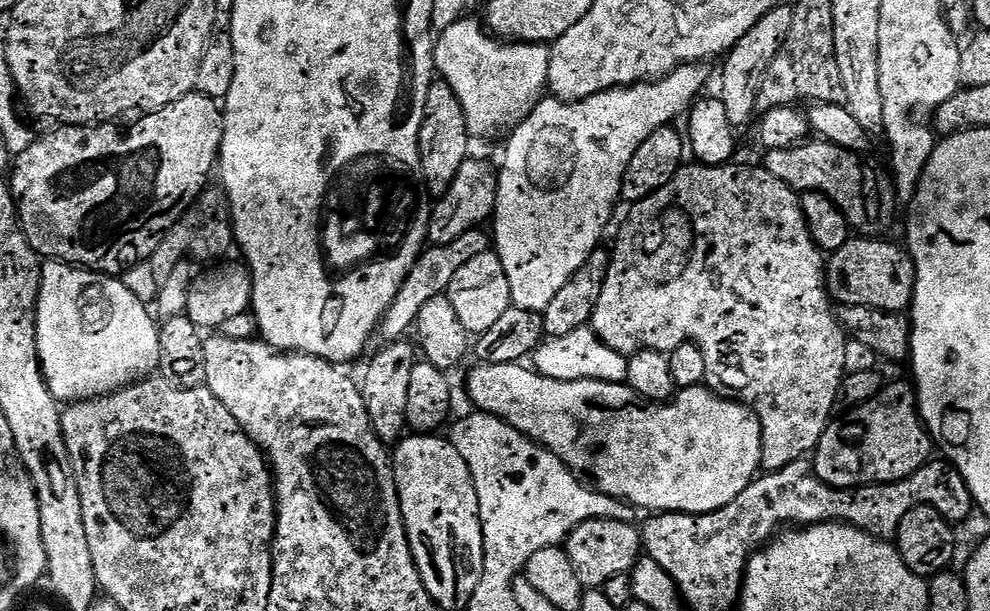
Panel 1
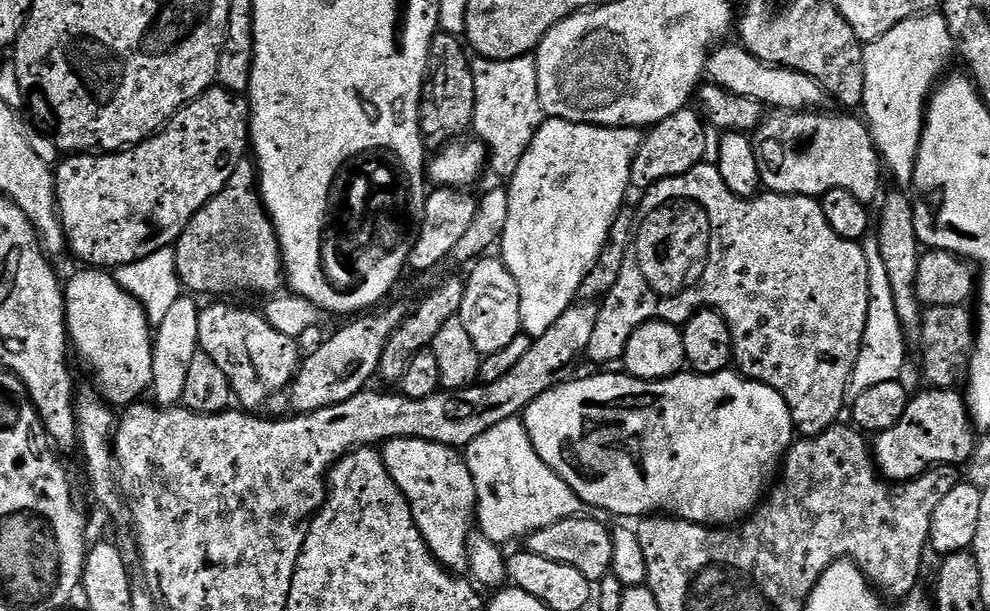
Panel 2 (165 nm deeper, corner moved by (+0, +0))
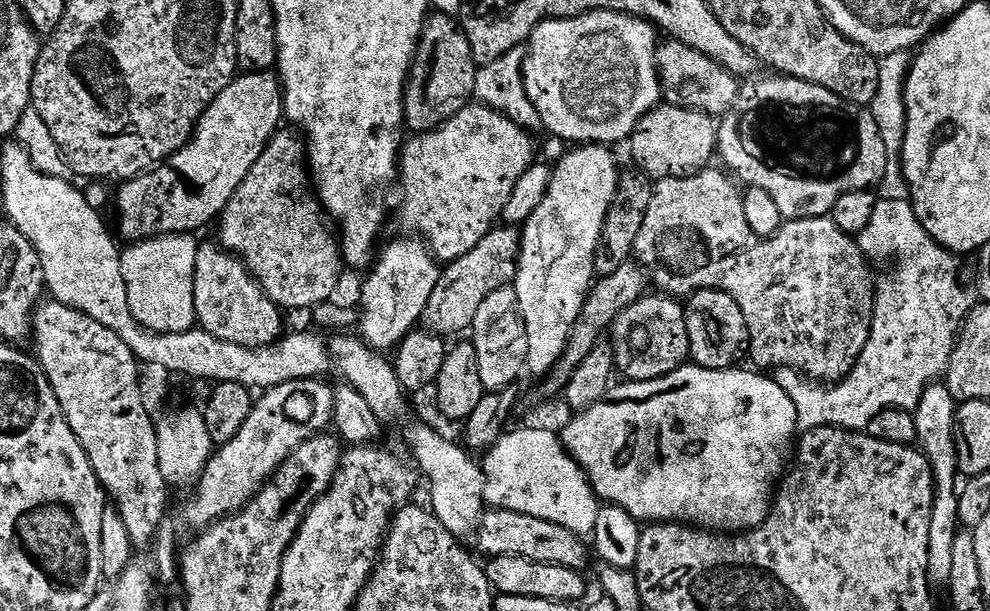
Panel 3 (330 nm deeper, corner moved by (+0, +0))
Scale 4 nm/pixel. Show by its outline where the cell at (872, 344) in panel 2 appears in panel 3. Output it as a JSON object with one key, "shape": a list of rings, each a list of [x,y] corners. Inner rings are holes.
{"shape":[[[877,199],[876,206],[874,208],[874,215],[870,218],[870,223],[866,226],[866,229],[862,230],[859,236],[857,236],[856,241],[859,248],[863,250],[865,259],[871,263],[875,264],[876,262],[878,264],[890,264],[895,260],[896,256],[900,259],[900,261],[897,262],[895,270],[890,270],[884,273],[881,278],[879,276],[879,278],[875,281],[874,291],[876,294],[876,300],[875,313],[872,315],[872,333],[866,342],[864,352],[858,358],[858,362],[854,365],[851,372],[849,372],[843,380],[839,381],[838,386],[833,387],[836,388],[833,392],[827,392],[827,390],[824,389],[827,387],[824,386],[812,386],[816,388],[806,389],[804,397],[799,397],[799,399],[796,400],[796,411],[801,421],[808,420],[811,416],[820,416],[819,423],[829,428],[864,430],[867,429],[868,423],[871,420],[878,418],[878,414],[889,412],[892,408],[902,408],[905,410],[916,409],[920,404],[921,398],[923,398],[924,388],[933,382],[939,381],[941,377],[947,373],[948,363],[951,362],[952,353],[956,349],[957,339],[964,327],[964,321],[972,315],[974,301],[972,301],[973,293],[971,291],[968,293],[967,290],[964,289],[963,282],[958,280],[955,266],[948,264],[948,259],[950,259],[951,256],[954,256],[953,251],[951,249],[941,247],[936,240],[931,239],[929,232],[925,230],[924,224],[917,218],[915,205],[912,204],[909,199]]]}

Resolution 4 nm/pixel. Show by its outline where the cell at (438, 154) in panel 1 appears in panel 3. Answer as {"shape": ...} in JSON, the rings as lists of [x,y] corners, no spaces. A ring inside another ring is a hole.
{"shape":[[[433,15],[422,33],[422,40],[436,40],[436,52],[432,52],[432,62],[422,64],[422,70],[428,75],[424,80],[424,96],[420,92],[414,93],[413,96],[411,93],[404,101],[407,127],[416,134],[430,132],[445,124],[454,114],[467,108],[474,96],[478,65],[476,59],[472,57],[472,47],[468,40],[460,40],[460,36],[456,36],[456,44],[440,44],[440,23],[444,19],[443,15]],[[452,60],[456,60],[456,64],[464,68],[464,72],[460,72],[460,80],[452,80],[452,76],[444,72],[444,68],[448,68]]]}

